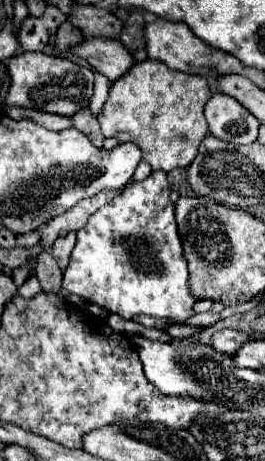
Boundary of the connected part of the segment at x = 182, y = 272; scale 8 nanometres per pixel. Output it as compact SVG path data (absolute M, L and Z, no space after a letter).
M166 172L150 174L142 182L130 182L120 196L116 196L110 204L102 206L96 214L90 216L84 228L78 232L78 242L72 250L70 264L64 270L62 286L70 292L98 304L110 314L118 314L124 320L132 320L134 316L146 314L152 318L166 318L174 324L186 324L190 316L194 316L194 304L198 298L190 292L188 286L188 264L184 258L182 240L178 236L178 226L174 220L170 186L166 180Z

